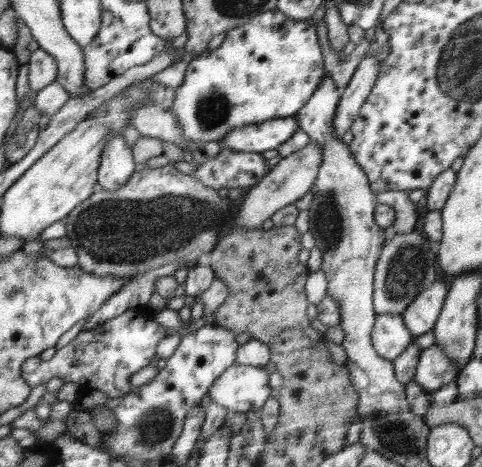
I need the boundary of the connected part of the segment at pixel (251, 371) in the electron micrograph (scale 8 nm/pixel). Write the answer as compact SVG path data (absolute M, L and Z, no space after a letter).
M231 366L219 377L210 390L213 403L223 405L228 411L249 414L249 409L263 407L269 397L269 373L264 366Z

